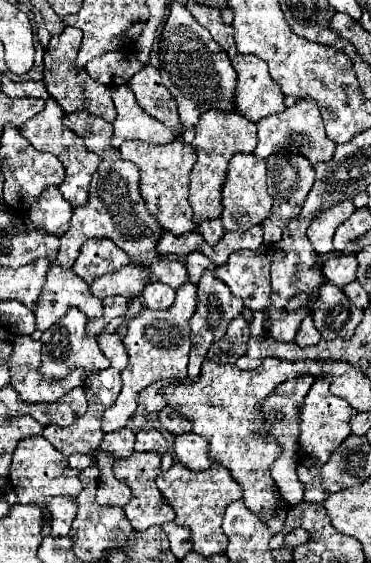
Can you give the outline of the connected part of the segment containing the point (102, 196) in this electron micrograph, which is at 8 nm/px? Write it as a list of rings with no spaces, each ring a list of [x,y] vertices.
[[[82,109],[70,115],[64,115],[64,125],[70,131],[74,131],[78,137],[82,137],[88,151],[102,157],[102,163],[92,175],[88,205],[74,209],[70,229],[62,235],[56,265],[60,265],[62,269],[70,269],[84,241],[94,239],[94,237],[104,237],[104,239],[114,241],[120,249],[124,249],[132,257],[134,263],[148,267],[154,273],[154,277],[166,283],[168,287],[178,289],[184,283],[188,283],[188,273],[186,273],[184,263],[176,259],[160,259],[160,255],[154,249],[154,245],[158,243],[158,235],[162,233],[162,227],[158,225],[158,221],[154,221],[154,217],[150,217],[146,205],[142,205],[142,197],[138,193],[138,167],[130,161],[124,161],[120,157],[120,151],[110,145],[112,123],[106,123],[100,117],[90,115],[88,111]]]

